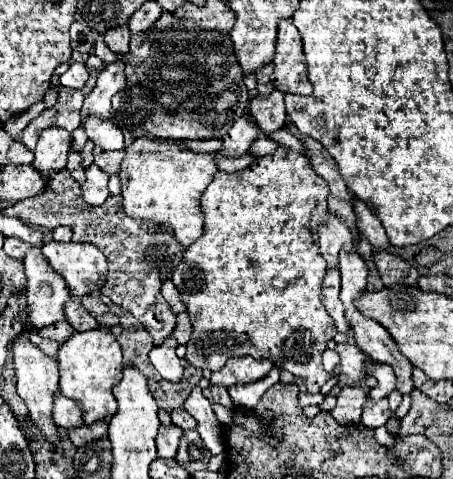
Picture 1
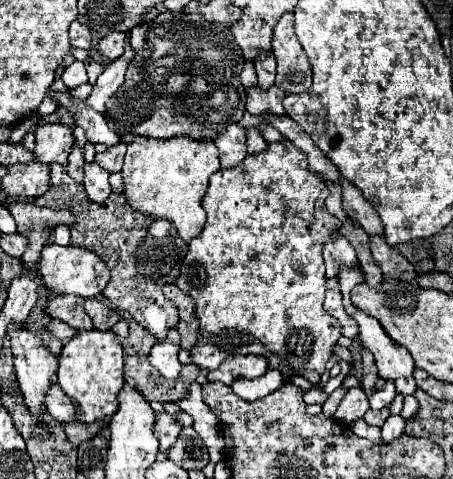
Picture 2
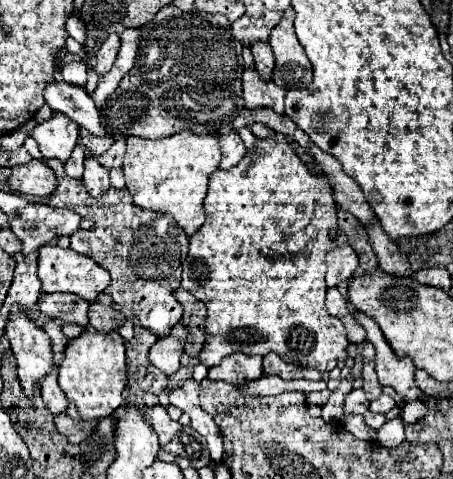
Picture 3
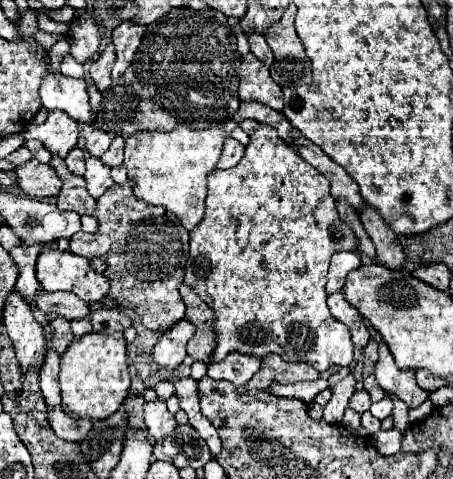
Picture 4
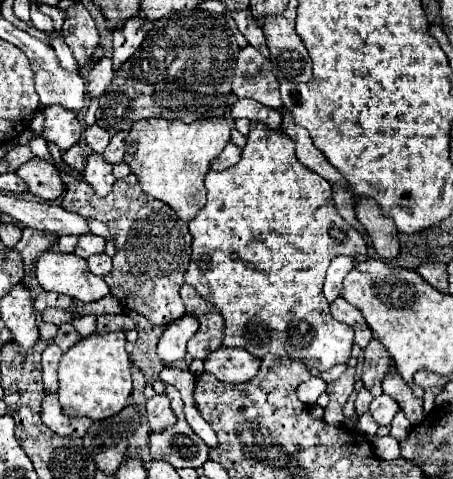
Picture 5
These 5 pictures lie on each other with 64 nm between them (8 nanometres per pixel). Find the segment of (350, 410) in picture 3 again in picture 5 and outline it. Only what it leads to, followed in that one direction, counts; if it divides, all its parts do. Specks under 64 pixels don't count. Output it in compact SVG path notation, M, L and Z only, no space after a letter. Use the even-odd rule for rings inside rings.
M364 388L358 392L358 398L356 398L356 416L362 416L364 412L368 412L368 406L372 402L372 394Z

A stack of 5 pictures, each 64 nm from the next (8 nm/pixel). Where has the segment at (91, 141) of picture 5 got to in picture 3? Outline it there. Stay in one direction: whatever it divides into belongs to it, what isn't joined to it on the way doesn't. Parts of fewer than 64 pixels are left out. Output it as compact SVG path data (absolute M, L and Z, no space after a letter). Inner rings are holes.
M80 128L80 136L82 136L82 140L84 140L84 146L92 152L92 156L100 156L104 150L108 150L110 148L110 144L112 144L112 138L110 136L94 136L94 134L90 134L86 128Z

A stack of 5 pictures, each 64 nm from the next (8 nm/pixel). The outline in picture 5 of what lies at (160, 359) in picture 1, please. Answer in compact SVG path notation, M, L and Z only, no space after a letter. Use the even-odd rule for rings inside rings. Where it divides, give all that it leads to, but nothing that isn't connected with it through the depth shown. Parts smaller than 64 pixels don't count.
M188 314L178 320L168 322L168 326L164 326L164 334L158 342L158 356L162 358L162 362L174 364L178 360L184 360L186 342L196 334L196 330L198 330L198 320L194 320Z

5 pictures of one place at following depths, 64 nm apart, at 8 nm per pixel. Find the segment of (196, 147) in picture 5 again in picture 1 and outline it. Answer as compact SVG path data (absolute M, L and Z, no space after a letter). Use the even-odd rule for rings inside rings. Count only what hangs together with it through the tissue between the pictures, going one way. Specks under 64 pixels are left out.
M136 138L126 150L124 160L120 168L120 180L122 180L122 198L124 198L124 212L132 218L140 220L154 220L156 224L174 228L176 240L188 248L192 242L196 242L202 236L204 228L204 214L200 210L200 196L202 190L208 188L212 182L212 176L218 172L216 168L216 154L196 154L188 146L176 144L176 142L160 142L156 138Z

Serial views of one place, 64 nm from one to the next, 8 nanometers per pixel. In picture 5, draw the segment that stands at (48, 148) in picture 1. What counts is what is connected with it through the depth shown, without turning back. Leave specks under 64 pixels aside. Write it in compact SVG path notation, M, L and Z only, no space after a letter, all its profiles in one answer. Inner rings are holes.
M52 104L44 108L44 116L46 116L46 126L42 136L48 142L54 142L60 150L66 150L78 142L82 134L82 124L74 112L66 110L60 104Z

